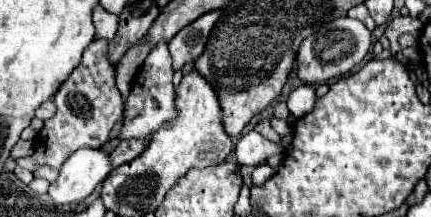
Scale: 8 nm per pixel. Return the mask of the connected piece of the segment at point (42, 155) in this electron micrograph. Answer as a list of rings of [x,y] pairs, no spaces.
[[[94,40],[82,56],[82,62],[72,70],[64,86],[60,86],[58,94],[52,98],[56,104],[56,114],[44,122],[44,128],[38,134],[38,142],[34,142],[32,158],[17,158],[16,164],[21,168],[32,170],[34,166],[52,166],[60,168],[62,162],[80,148],[102,148],[114,124],[122,118],[122,96],[114,84],[116,68],[108,60],[108,40]]]

